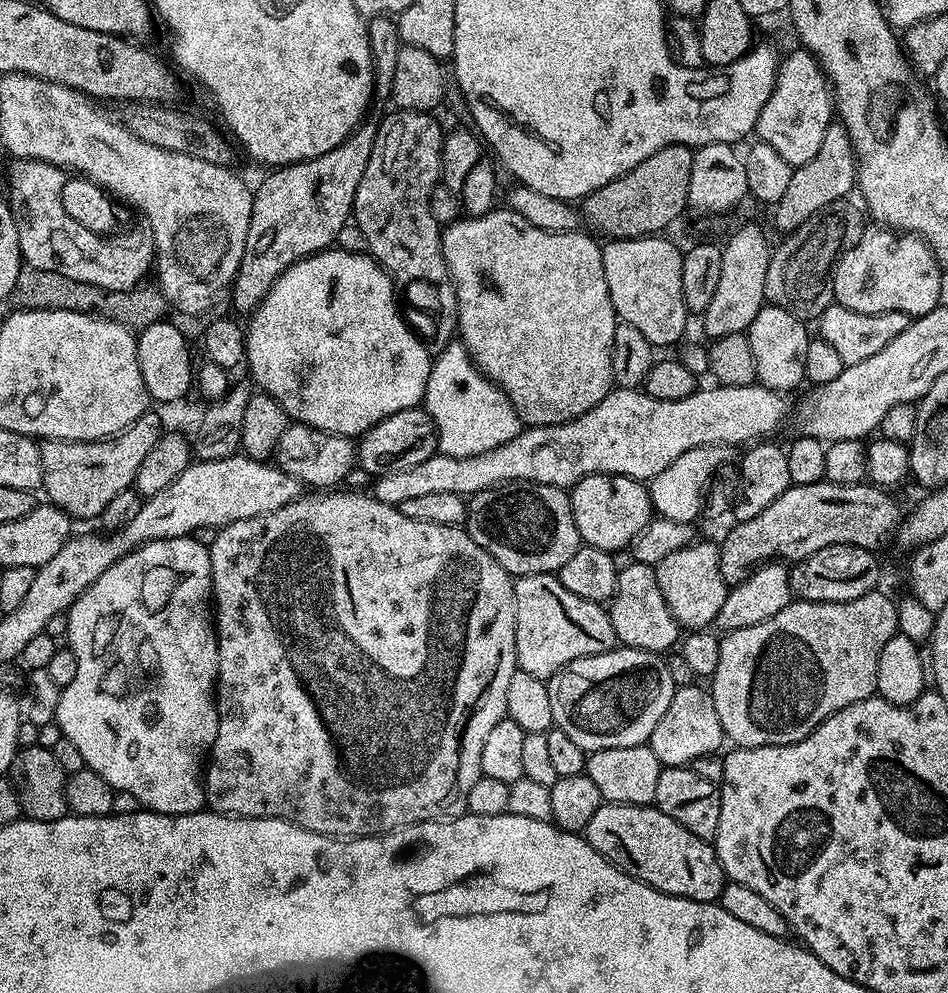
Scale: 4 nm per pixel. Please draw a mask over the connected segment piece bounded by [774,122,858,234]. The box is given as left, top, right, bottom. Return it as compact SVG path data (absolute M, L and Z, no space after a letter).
M833 122L822 137L822 146L818 146L818 154L810 158L810 162L799 165L790 178L790 187L786 194L774 206L776 212L776 228L780 234L787 234L802 222L806 222L818 210L830 206L830 202L843 200L849 195L848 191L855 189L858 184L858 161L856 151L848 137L848 131L839 122Z

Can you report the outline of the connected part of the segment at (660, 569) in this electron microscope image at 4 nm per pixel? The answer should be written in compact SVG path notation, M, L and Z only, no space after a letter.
M699 540L687 544L682 550L674 550L674 554L662 558L662 562L654 566L658 590L662 590L670 614L674 614L684 630L707 629L715 621L718 610L722 610L722 602L726 602L730 587L722 578L719 547L708 540Z

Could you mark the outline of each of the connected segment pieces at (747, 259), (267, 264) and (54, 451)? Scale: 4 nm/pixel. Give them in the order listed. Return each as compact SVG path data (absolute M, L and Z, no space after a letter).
M756 224L742 225L728 241L723 241L722 274L718 278L718 290L714 290L714 298L710 298L710 306L706 306L702 314L704 332L709 341L739 332L747 333L758 310L766 304L766 270L771 257L770 243Z
M369 114L360 121L351 134L334 150L322 154L313 160L303 160L297 164L277 167L260 185L255 185L252 193L252 213L250 214L250 230L246 234L246 246L240 268L236 271L236 279L230 285L232 304L240 312L251 314L264 300L265 294L274 286L276 279L294 262L305 260L316 252L323 252L341 239L345 224L352 216L354 198L358 194L358 182L362 182L362 174L366 174L366 162L370 162L370 154L374 150L376 132L380 128L380 120Z
M155 410L143 412L135 422L125 428L122 432L117 432L115 436L109 436L103 440L46 440L40 444L40 453L42 454L42 474L44 483L42 492L45 492L47 499L69 516L80 520L95 521L106 510L106 505L116 497L122 494L122 490L133 487L136 483L138 466L150 454L154 442L162 435L160 428L160 416Z

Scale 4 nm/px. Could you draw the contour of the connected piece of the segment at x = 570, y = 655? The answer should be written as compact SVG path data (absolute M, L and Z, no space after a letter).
M543 572L533 576L521 576L515 581L516 589L516 662L519 671L534 674L534 678L551 680L555 672L561 672L570 662L583 656L597 656L610 652L617 647L614 626L608 617L608 609L604 604L595 604L586 598L578 598L578 594L570 594L566 586L562 586L559 575Z

